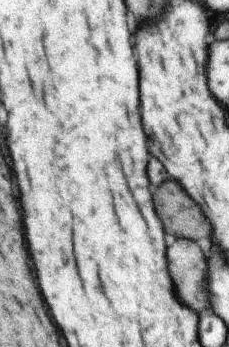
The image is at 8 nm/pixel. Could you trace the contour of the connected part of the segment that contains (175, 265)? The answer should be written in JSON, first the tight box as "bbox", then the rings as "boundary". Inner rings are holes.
{"bbox":[168,238,210,311],"boundary":[[[186,238],[174,240],[168,239],[168,273],[172,273],[172,283],[180,301],[184,301],[184,305],[188,303],[192,311],[210,309],[206,261],[200,247]]]}

